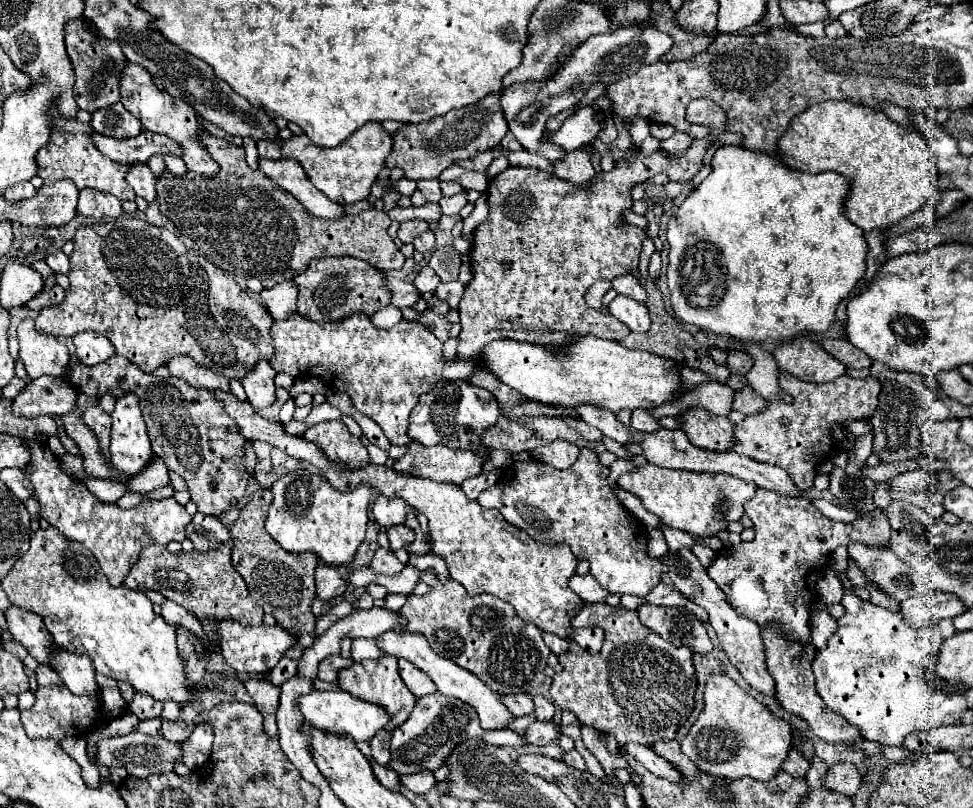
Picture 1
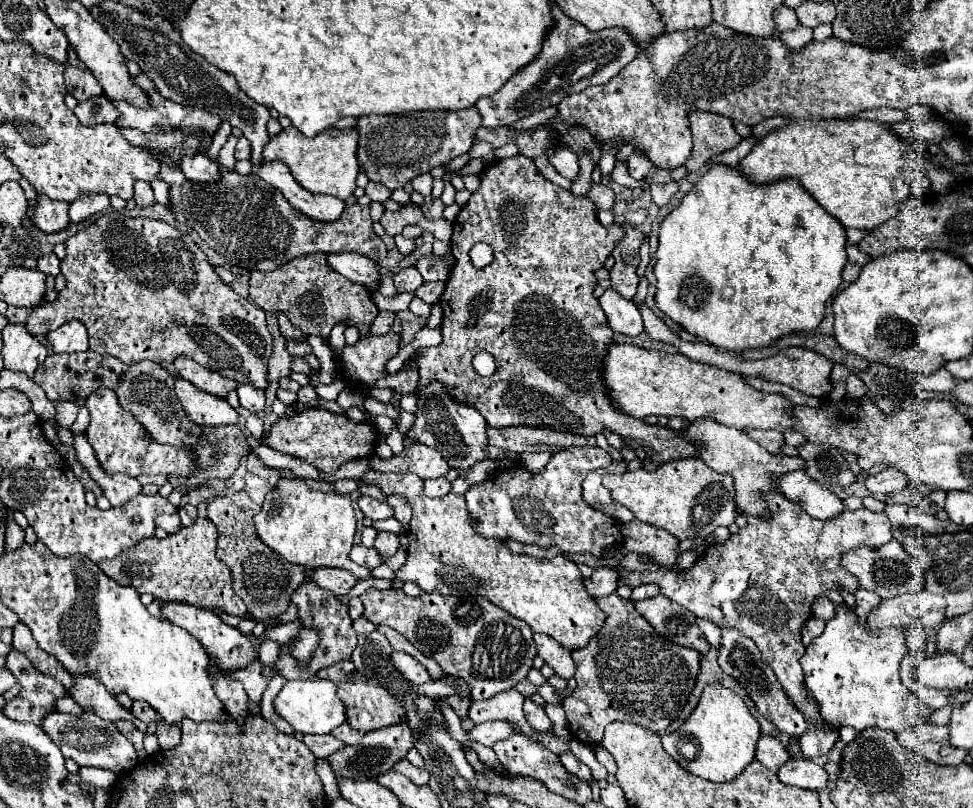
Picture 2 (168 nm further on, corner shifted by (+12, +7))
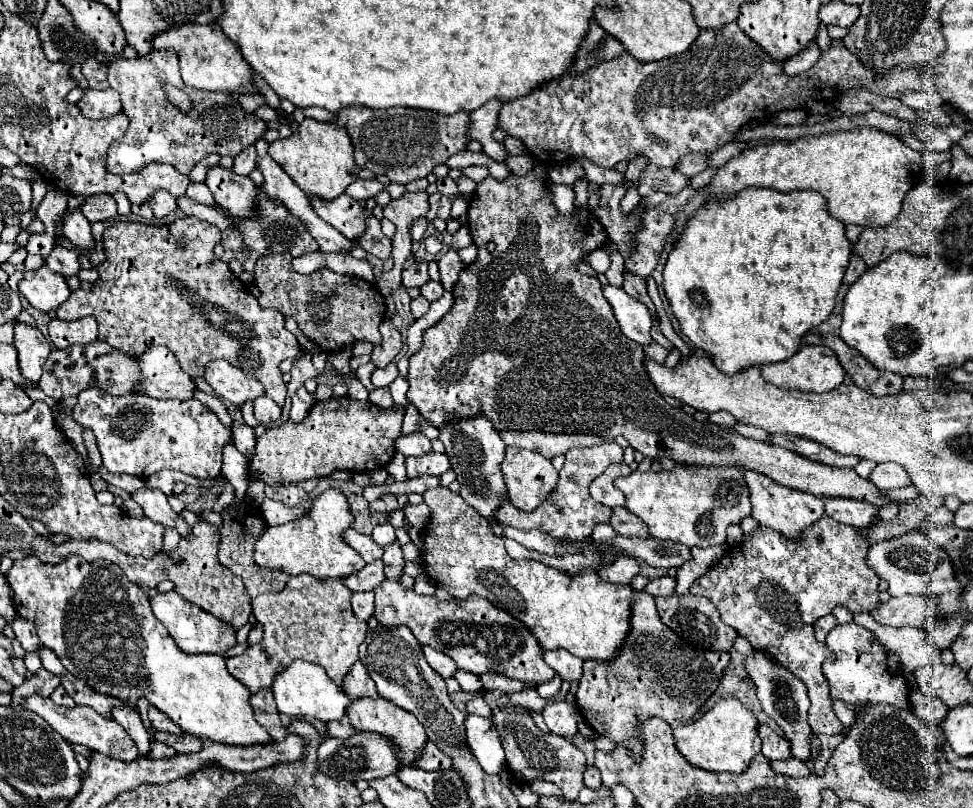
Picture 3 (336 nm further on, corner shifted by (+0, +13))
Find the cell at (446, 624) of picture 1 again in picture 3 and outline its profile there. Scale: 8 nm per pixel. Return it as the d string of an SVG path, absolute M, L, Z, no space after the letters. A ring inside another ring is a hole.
M385 579L375 587L375 619L383 625L407 625L421 645L429 645L455 659L457 667L481 673L501 673L511 679L545 683L553 679L555 671L543 663L543 649L525 623L519 623L509 611L495 607L491 601L469 595L467 599L439 601L435 595L417 595L413 589L405 589L399 583Z

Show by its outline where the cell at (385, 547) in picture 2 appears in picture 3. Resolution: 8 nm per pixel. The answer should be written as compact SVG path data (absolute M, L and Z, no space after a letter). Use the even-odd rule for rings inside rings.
M399 541L389 543L389 545L385 547L383 563L385 563L385 577L397 581L397 579L401 577L401 573L403 573L403 565L405 565L405 561L403 561L403 551L401 551Z

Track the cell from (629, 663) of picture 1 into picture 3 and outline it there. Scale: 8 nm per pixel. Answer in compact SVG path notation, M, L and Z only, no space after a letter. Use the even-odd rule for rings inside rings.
M633 591L631 595L631 631L627 633L627 643L619 649L619 655L611 659L611 663L599 663L599 661L585 661L583 663L583 677L579 681L577 689L577 709L585 723L601 737L609 737L615 743L631 745L637 735L635 725L651 715L663 717L667 723L685 723L691 719L697 709L709 699L709 695L717 689L719 679L723 675L723 669L729 665L729 653L723 651L711 651L711 649L697 649L685 643L679 635L675 635L659 617L655 609L655 601L645 591Z

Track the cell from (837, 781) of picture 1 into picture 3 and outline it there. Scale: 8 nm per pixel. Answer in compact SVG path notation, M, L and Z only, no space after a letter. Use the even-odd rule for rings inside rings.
M791 757L787 761L771 761L771 767L785 777L807 777L807 775L811 775L807 763L801 759L795 759L795 757Z

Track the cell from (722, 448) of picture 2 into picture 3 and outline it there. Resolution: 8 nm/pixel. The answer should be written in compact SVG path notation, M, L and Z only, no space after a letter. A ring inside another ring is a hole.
M743 471L741 473L749 485L749 497L751 497L751 515L759 525L765 525L769 529L775 529L783 533L785 537L799 537L801 531L809 525L813 525L825 511L823 511L823 501L815 495L807 495L803 491L795 491L791 487L783 487L781 483L775 483L773 479L767 479L767 475L759 475L757 471Z

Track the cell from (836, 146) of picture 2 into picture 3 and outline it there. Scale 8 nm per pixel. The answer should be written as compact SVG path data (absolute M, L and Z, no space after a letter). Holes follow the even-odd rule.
M859 127L859 129L853 129L853 131L833 131L833 133L823 133L823 135L805 135L805 137L799 137L795 141L775 141L775 143L769 143L769 145L757 145L757 147L751 147L751 149L745 149L741 155L733 157L723 169L719 169L715 173L715 177L711 179L709 187L707 187L707 199L711 199L713 195L717 197L731 197L735 195L737 191L745 189L745 187L771 187L771 189L779 189L779 191L791 191L791 189L811 189L811 191L819 191L827 203L829 203L829 211L833 217L837 217L839 221L843 221L845 225L849 223L855 223L855 225L861 225L861 227L883 227L883 225L889 225L899 213L901 213L901 203L907 195L907 191L917 185L919 181L923 179L923 153L907 147L899 137L891 135L891 133L885 133L885 131L879 131L875 127Z

